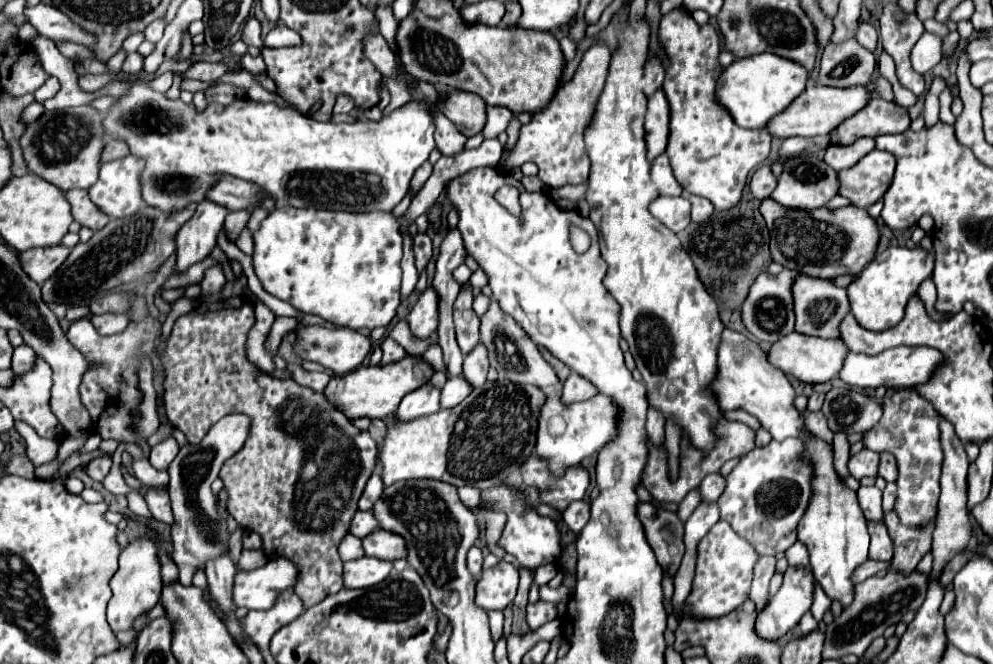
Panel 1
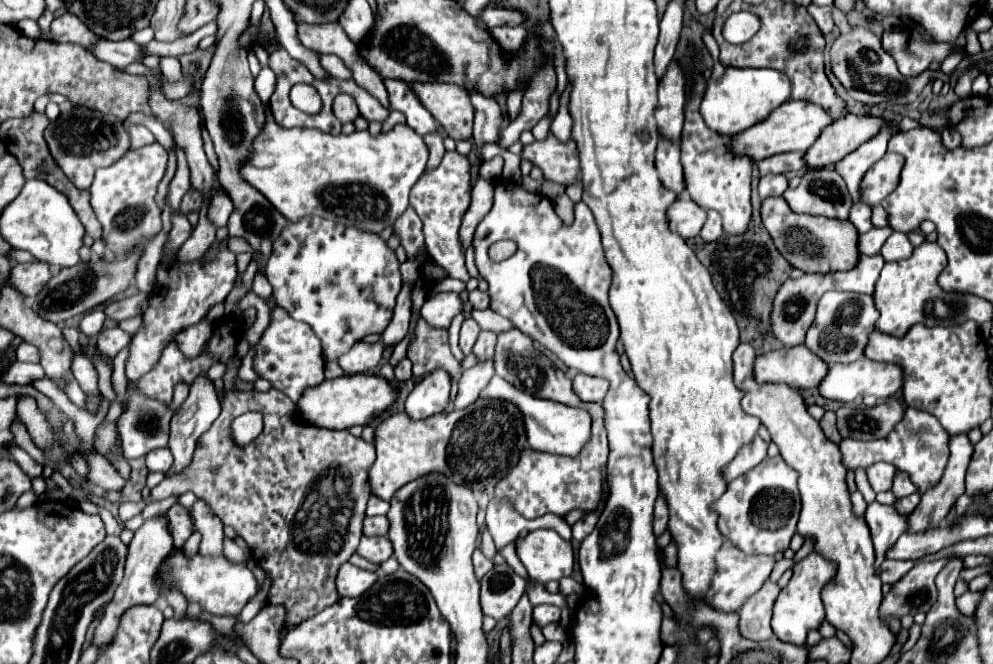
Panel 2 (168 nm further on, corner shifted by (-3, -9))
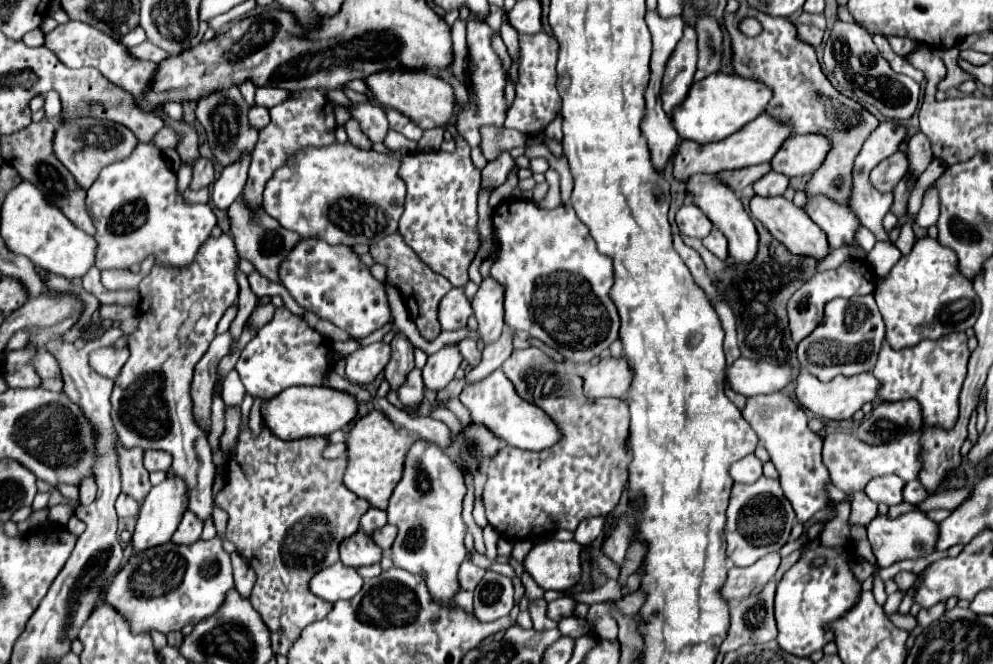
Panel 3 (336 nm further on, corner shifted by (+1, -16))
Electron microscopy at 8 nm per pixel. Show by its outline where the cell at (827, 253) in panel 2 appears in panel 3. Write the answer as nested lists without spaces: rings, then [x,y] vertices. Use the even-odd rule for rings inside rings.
[[[754,196],[750,200],[750,212],[756,220],[760,220],[768,228],[768,232],[772,236],[776,236],[776,240],[780,240],[788,250],[796,252],[798,256],[800,254],[810,254],[810,256],[816,256],[816,258],[824,258],[830,252],[824,232],[810,220],[810,216],[802,208],[794,206],[784,196],[774,196],[774,198]]]

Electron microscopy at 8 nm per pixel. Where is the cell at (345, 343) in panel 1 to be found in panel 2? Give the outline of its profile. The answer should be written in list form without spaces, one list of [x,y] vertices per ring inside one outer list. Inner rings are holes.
[[[358,341],[348,353],[344,353],[340,359],[338,359],[338,365],[342,367],[342,371],[346,375],[356,375],[356,373],[366,373],[370,369],[374,369],[380,359],[382,359],[382,351],[384,351],[384,345],[378,341],[378,343],[364,343],[364,341]]]

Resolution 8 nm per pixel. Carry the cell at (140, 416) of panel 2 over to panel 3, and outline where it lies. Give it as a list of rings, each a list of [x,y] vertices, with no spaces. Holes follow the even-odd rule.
[[[228,234],[220,238],[208,238],[196,260],[188,268],[180,268],[180,272],[172,272],[172,268],[154,266],[148,276],[140,282],[140,326],[134,334],[128,336],[130,358],[120,372],[120,380],[114,382],[112,392],[112,422],[118,434],[118,440],[126,448],[140,446],[144,450],[166,450],[174,456],[172,470],[182,476],[188,484],[188,510],[194,512],[200,520],[212,516],[212,482],[214,482],[214,462],[212,452],[206,440],[206,434],[196,428],[192,414],[192,398],[190,384],[196,362],[204,356],[210,342],[216,336],[216,326],[226,312],[226,308],[238,298],[238,282],[236,282],[236,248],[234,240]]]

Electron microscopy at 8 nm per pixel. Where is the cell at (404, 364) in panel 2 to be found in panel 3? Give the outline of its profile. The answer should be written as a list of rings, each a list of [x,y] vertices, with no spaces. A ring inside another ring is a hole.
[[[412,370],[408,374],[408,380],[404,384],[404,388],[400,388],[400,402],[404,406],[420,406],[422,400],[424,400],[424,392],[426,392],[426,386],[422,382],[422,374],[420,370]]]

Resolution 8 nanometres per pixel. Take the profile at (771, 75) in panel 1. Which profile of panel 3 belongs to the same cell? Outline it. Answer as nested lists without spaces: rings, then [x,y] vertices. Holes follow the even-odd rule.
[[[714,72],[694,82],[686,100],[680,106],[676,106],[670,116],[680,138],[694,140],[698,144],[710,144],[728,138],[730,134],[738,132],[742,126],[758,118],[764,112],[770,96],[772,90],[756,80],[740,78],[738,74]]]

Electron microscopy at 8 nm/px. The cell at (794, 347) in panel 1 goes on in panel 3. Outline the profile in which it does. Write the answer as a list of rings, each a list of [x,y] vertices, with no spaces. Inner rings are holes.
[[[738,358],[734,364],[726,366],[726,384],[750,398],[756,394],[770,394],[782,390],[788,382],[796,380],[798,370],[768,362],[756,362],[748,358]]]

